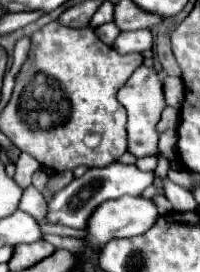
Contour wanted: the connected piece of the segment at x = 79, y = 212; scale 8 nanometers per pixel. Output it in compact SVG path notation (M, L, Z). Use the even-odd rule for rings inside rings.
M111 163L107 167L101 169L89 169L81 179L73 179L73 183L69 183L67 187L63 187L53 201L49 203L49 221L51 223L61 223L65 227L75 227L75 229L83 229L87 227L87 221L91 217L91 213L109 199L119 199L123 195L141 195L151 183L153 183L155 175L153 173L145 173L139 171L135 165L121 165L121 163Z

